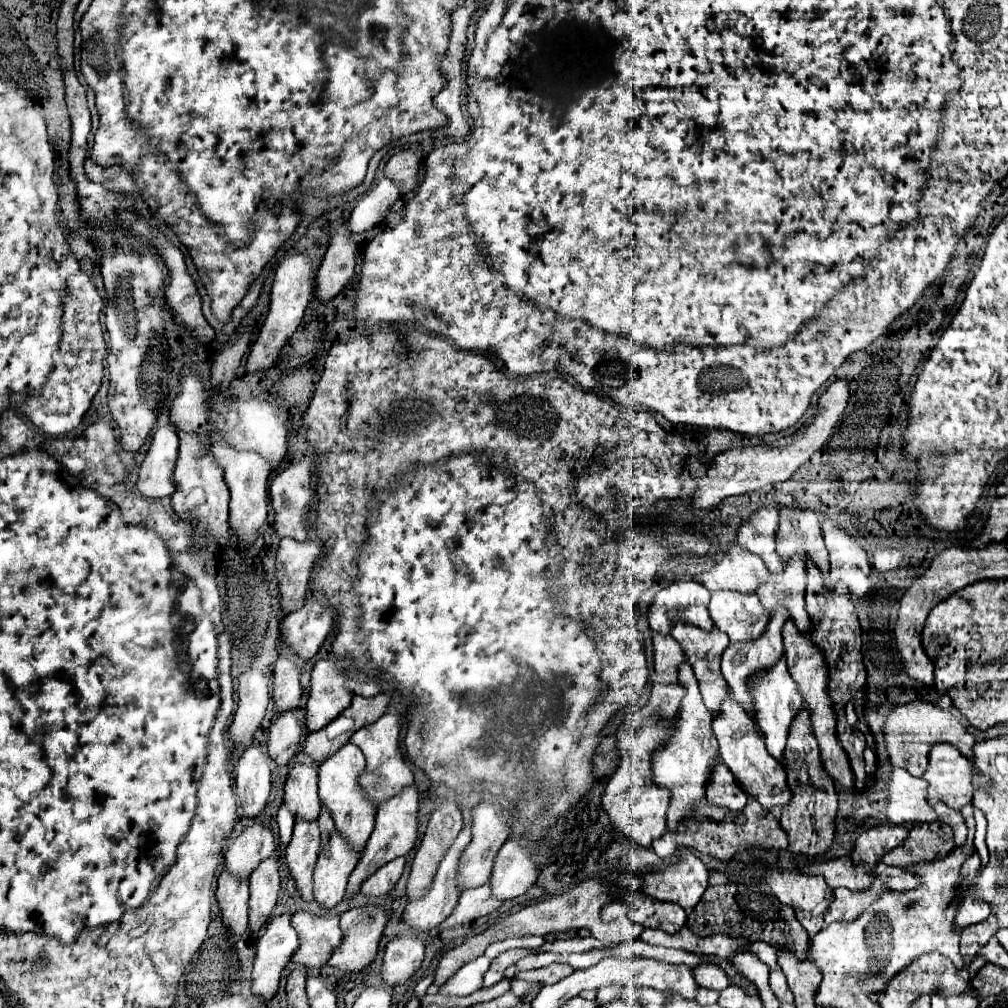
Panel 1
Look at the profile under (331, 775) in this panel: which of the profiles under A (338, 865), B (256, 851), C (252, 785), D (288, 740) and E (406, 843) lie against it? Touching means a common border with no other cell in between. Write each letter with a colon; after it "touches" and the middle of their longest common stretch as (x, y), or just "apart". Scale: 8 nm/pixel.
A: touches (339, 830)
B: apart
C: apart
D: apart
E: touches (372, 830)

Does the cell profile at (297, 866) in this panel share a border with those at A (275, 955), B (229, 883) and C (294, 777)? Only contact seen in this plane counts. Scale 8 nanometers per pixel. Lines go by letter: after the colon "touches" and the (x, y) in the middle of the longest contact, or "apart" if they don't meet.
A: apart
B: apart
C: touches (306, 819)

